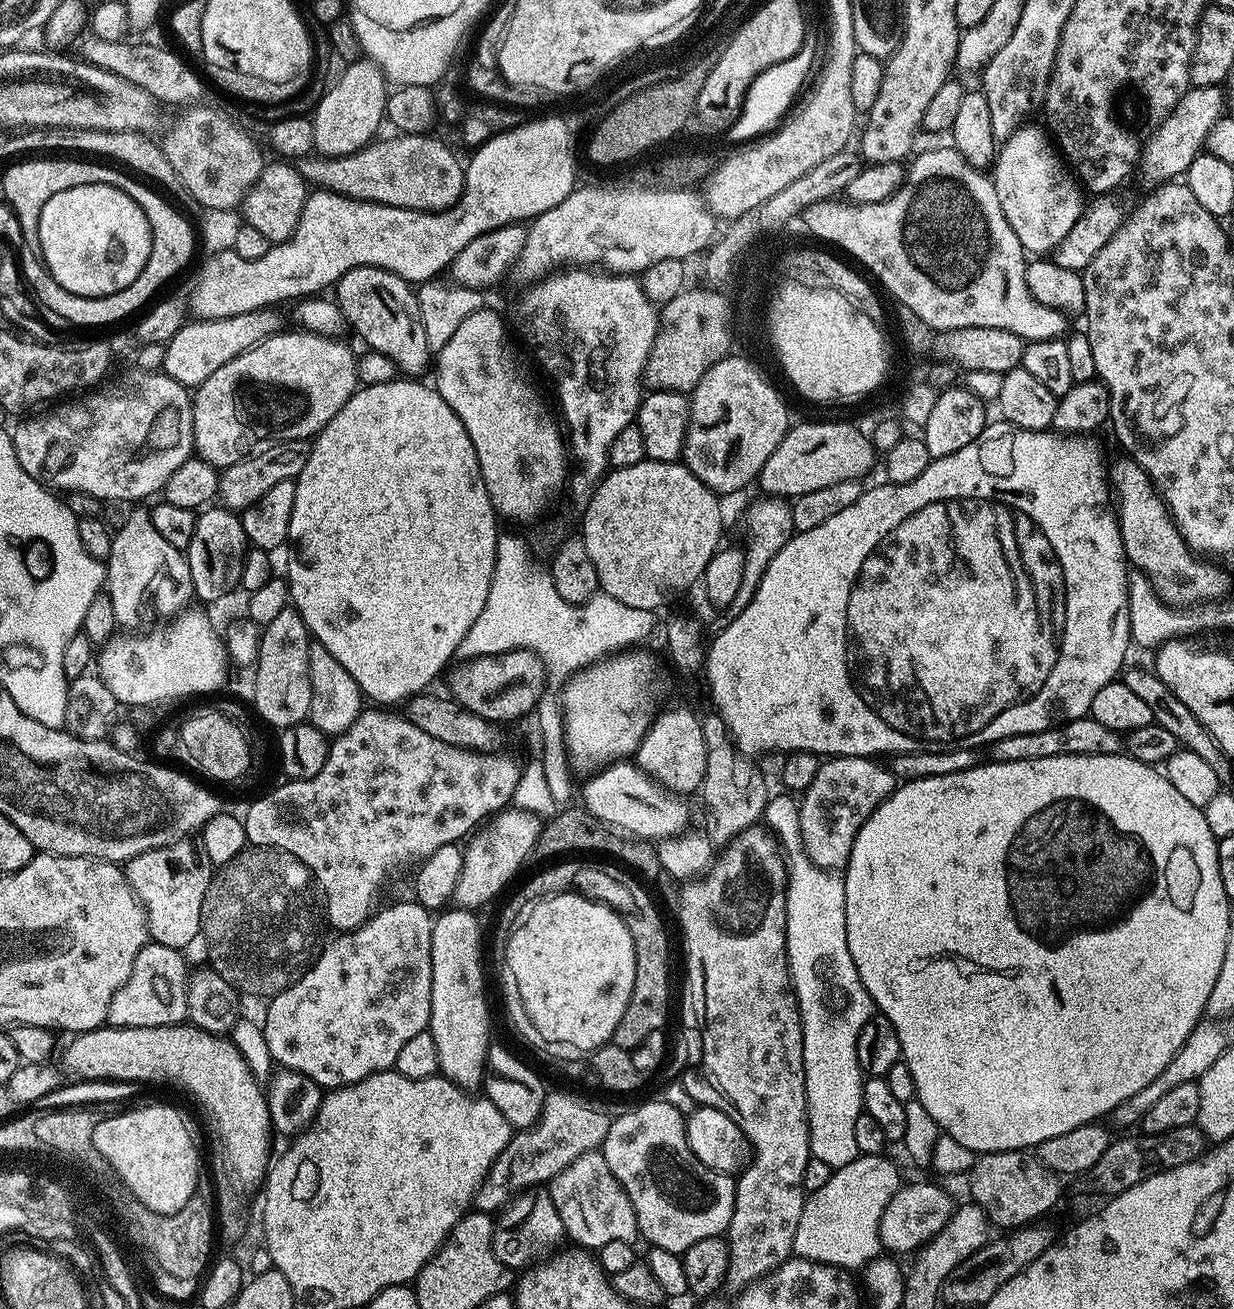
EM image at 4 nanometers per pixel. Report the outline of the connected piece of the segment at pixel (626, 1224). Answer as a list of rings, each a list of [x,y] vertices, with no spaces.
[[[603,1151],[587,1152],[582,1154],[582,1158],[574,1158],[574,1162],[570,1162],[570,1166],[566,1166],[566,1170],[547,1185],[546,1191],[554,1202],[554,1210],[558,1210],[558,1218],[562,1218],[567,1239],[576,1243],[573,1245],[584,1250],[599,1250],[606,1246],[606,1242],[633,1242],[637,1239],[634,1206],[618,1178],[614,1178]]]

